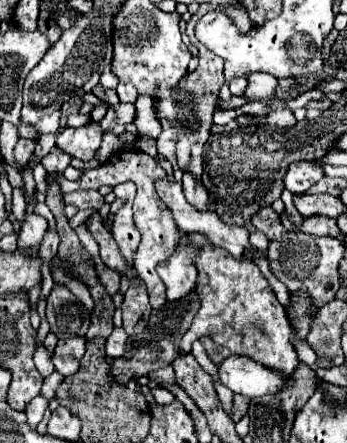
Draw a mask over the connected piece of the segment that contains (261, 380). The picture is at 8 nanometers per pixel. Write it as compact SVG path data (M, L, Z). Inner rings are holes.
M238 355L224 359L218 365L218 375L220 375L220 383L226 385L232 393L240 393L250 399L278 391L282 387L282 381L286 379L282 373L274 373L260 363ZM238 367L242 367L244 371L238 371Z

